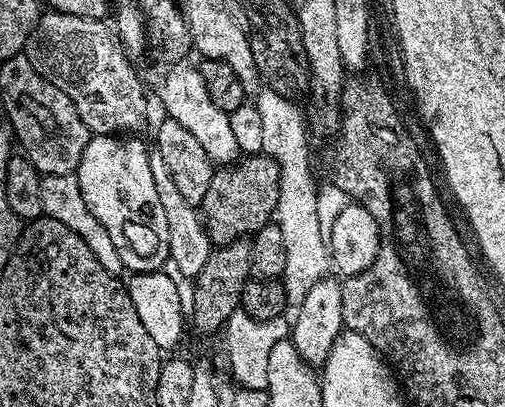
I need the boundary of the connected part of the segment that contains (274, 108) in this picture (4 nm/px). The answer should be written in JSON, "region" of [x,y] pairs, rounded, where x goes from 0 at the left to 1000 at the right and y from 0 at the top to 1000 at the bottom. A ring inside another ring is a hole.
{"region":[[[523,216],[507,236],[503,256],[519,285],[519,364],[554,415],[543,545],[552,555],[566,600],[566,658],[558,690],[572,744],[592,747],[622,698],[653,673],[653,595],[646,582],[646,558],[630,541],[630,445],[618,432],[610,310],[602,302],[600,275],[576,251],[580,243],[572,233]]]}

